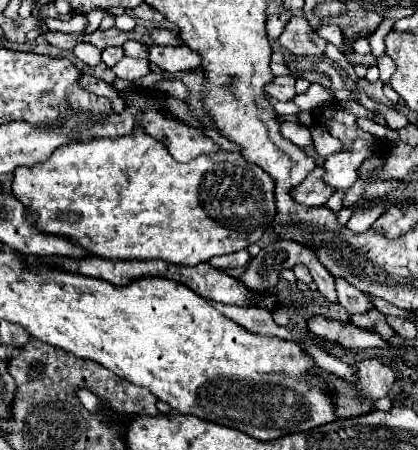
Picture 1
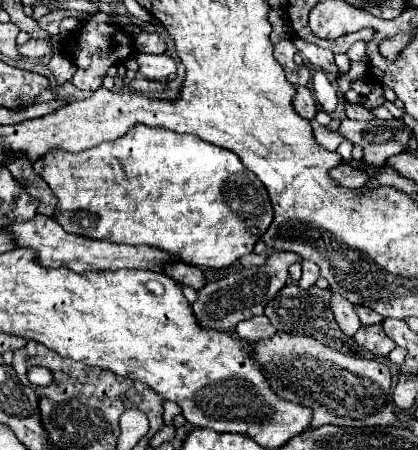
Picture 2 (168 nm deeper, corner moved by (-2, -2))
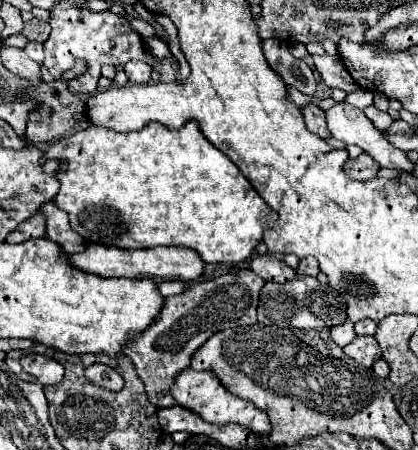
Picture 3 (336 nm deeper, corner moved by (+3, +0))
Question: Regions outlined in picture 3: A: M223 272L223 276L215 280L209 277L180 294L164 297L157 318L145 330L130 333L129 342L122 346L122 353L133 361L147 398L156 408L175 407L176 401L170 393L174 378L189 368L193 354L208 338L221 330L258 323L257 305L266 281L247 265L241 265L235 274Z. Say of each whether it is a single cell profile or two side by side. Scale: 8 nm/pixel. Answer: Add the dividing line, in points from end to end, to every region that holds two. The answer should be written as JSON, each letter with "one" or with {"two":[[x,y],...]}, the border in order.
{"A":"one"}

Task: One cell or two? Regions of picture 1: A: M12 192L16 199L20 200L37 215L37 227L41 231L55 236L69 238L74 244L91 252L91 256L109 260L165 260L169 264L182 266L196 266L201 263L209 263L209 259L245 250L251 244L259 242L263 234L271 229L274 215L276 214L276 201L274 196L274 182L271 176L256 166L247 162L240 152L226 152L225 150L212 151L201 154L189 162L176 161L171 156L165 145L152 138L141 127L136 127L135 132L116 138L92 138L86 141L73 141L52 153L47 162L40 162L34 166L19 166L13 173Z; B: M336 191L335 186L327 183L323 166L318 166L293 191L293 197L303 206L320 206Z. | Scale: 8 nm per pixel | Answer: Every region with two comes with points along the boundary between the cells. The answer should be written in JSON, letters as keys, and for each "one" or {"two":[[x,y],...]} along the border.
{"A":"one","B":"one"}

